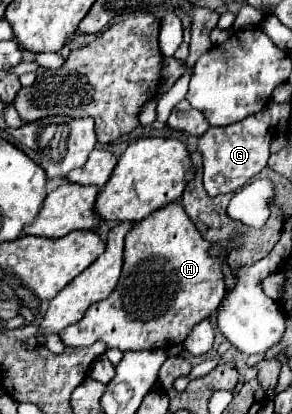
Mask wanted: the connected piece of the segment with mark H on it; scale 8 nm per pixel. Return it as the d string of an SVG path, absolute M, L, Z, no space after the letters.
M179 202L167 204L159 208L157 212L151 212L151 216L143 218L139 224L133 224L133 228L125 236L125 254L123 254L123 270L121 278L117 282L117 288L111 292L109 298L95 302L89 306L85 316L67 326L59 332L59 338L65 346L91 346L97 340L105 342L107 348L117 348L121 352L137 352L137 350L155 350L155 348L169 348L175 344L183 344L185 338L191 334L193 326L205 320L211 312L215 312L223 300L225 294L225 280L221 266L223 262L219 258L209 256L211 242L203 240L195 224L185 214L183 206Z

